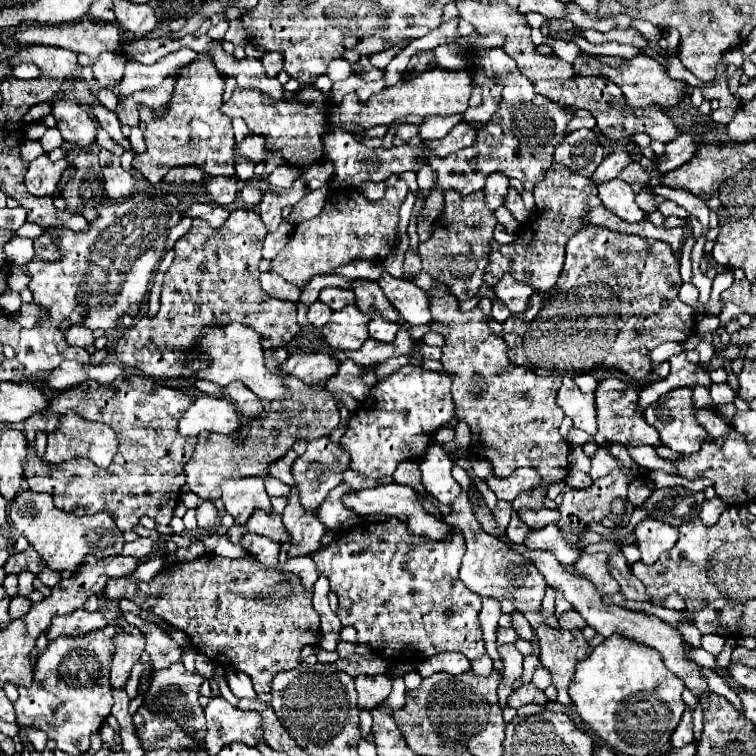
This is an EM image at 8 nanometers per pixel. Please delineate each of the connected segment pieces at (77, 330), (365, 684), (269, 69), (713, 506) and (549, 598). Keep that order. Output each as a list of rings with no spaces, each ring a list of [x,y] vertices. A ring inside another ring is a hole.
[[[71,326],[69,332],[65,332],[65,340],[71,346],[79,346],[79,348],[87,348],[95,342],[95,336],[89,328],[85,326]]]
[[[357,676],[355,688],[359,692],[359,708],[375,708],[391,692],[391,680],[387,676]]]
[[[265,52],[265,56],[261,58],[261,64],[263,64],[267,76],[277,76],[283,68],[283,56],[275,54],[275,52]]]
[[[721,498],[705,500],[699,516],[701,516],[701,520],[703,520],[707,526],[713,526],[713,524],[719,520],[719,516],[721,516],[721,512],[723,512],[725,508],[727,508],[727,504],[725,504]]]
[[[547,588],[547,590],[545,590],[545,598],[543,598],[543,602],[541,602],[541,614],[543,614],[545,618],[555,614],[555,590],[553,590],[553,588]]]

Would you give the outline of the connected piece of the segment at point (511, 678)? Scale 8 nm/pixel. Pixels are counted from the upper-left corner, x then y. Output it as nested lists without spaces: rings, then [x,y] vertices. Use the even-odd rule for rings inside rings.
[[[503,644],[498,647],[503,666],[505,666],[505,684],[513,686],[521,678],[521,662],[523,654],[515,648],[515,644]]]

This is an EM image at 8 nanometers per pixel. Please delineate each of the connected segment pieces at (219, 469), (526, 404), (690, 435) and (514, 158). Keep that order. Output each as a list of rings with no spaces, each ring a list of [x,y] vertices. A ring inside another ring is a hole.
[[[291,374],[285,378],[285,382],[293,382],[293,404],[289,400],[279,400],[277,402],[277,406],[279,406],[277,412],[269,410],[265,416],[243,424],[241,426],[241,436],[247,436],[245,440],[233,442],[229,436],[223,436],[223,434],[199,434],[197,436],[195,452],[193,452],[191,460],[185,464],[185,478],[187,478],[187,484],[189,484],[191,492],[195,492],[203,500],[217,500],[219,498],[219,482],[223,478],[265,476],[267,474],[267,462],[273,462],[275,458],[281,458],[297,438],[309,442],[313,438],[329,436],[335,428],[339,428],[339,408],[331,400],[331,392],[323,390],[323,394],[311,394],[311,390],[307,390],[307,386],[301,380],[297,380],[295,376],[291,376]]]
[[[439,284],[431,296],[431,314],[435,322],[443,322],[451,326],[451,334],[445,336],[445,346],[443,346],[443,370],[451,376],[451,392],[455,404],[455,416],[457,420],[465,420],[471,428],[473,434],[473,452],[479,458],[487,458],[493,464],[493,470],[497,478],[507,478],[511,472],[515,472],[521,466],[531,466],[537,468],[541,474],[541,488],[537,488],[533,494],[520,494],[513,502],[514,510],[521,508],[541,508],[541,490],[543,498],[547,494],[547,488],[555,482],[561,482],[569,474],[569,444],[559,436],[559,426],[563,420],[563,410],[555,404],[557,390],[561,386],[561,376],[539,376],[525,366],[515,366],[507,358],[507,348],[501,336],[493,334],[487,326],[487,320],[479,308],[473,308],[471,312],[461,312],[459,310],[459,300],[443,286]],[[477,380],[483,380],[487,386],[483,394],[471,394],[471,388],[475,386]]]
[[[689,386],[663,394],[645,410],[645,420],[657,428],[663,446],[671,448],[673,452],[697,452],[701,442],[707,440],[707,432],[695,422]]]
[[[503,48],[479,50],[477,56],[481,58],[481,68],[485,76],[503,84],[499,110],[483,128],[477,130],[477,140],[473,146],[467,146],[445,158],[427,158],[427,166],[431,166],[437,172],[431,190],[441,188],[441,192],[455,190],[459,194],[471,194],[481,190],[485,178],[493,172],[501,172],[507,178],[517,178],[521,182],[541,182],[545,172],[553,164],[555,146],[561,144],[567,136],[567,124],[573,120],[577,112],[575,106],[561,106],[537,94],[533,82],[517,70],[515,60],[509,54],[505,54]]]

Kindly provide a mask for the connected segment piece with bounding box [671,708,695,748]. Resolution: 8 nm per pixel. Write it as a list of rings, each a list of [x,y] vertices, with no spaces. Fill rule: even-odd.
[[[687,708],[685,714],[683,714],[683,718],[681,718],[681,722],[679,722],[679,726],[675,728],[675,734],[671,736],[671,744],[673,744],[675,748],[681,748],[681,746],[691,744],[691,742],[695,740],[695,736],[693,736],[693,718],[691,718],[691,714],[693,714],[693,710]]]

